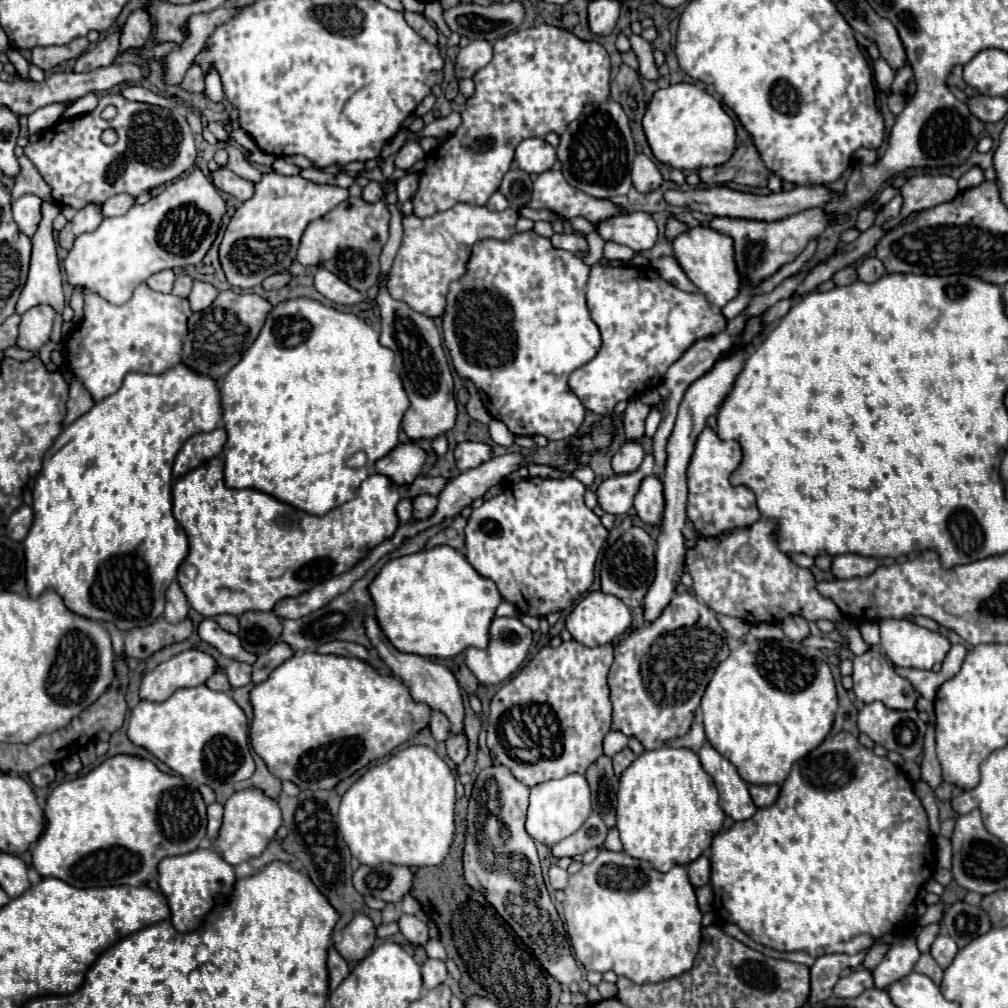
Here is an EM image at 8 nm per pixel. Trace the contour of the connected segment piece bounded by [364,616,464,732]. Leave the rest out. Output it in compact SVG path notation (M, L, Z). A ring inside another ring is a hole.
M366 616L364 618L364 626L366 626L366 636L370 638L372 646L376 648L380 660L388 666L388 670L398 676L410 690L412 698L416 702L426 702L432 710L440 710L448 716L450 724L452 724L452 732L460 732L464 730L464 704L462 704L462 694L460 694L460 688L458 688L458 682L454 678L454 674L442 666L442 664L436 664L432 662L430 658L424 658L424 656L418 656L418 654L402 654L398 652L390 640L386 638L386 634L382 632L382 628L378 626L376 618L374 616Z

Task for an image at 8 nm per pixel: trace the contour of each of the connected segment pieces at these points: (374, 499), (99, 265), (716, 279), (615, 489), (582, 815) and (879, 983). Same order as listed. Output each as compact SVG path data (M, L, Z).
M212 458L194 468L174 484L174 518L186 530L190 552L178 568L178 584L190 606L202 616L232 614L240 616L248 610L274 610L276 602L312 590L322 580L330 580L352 570L376 544L392 538L400 526L396 504L402 498L402 486L392 484L388 476L370 474L358 488L356 498L330 510L326 516L312 516L290 504L284 504L260 490L234 490L224 484L224 462Z
M196 168L188 178L176 178L146 204L132 206L124 216L104 218L94 232L76 238L64 266L70 286L90 288L112 304L132 298L138 284L166 268L184 268L202 262L218 236L226 202L208 176Z
M696 226L692 230L686 230L674 240L676 260L680 262L682 270L696 284L696 288L708 298L708 302L716 308L724 308L742 290L744 276L736 272L736 260L734 260L732 248L734 244L730 236L724 236L708 226Z
M648 454L636 472L604 480L596 492L602 510L610 514L626 514L632 508L636 492L640 490L640 480L652 474L654 474L654 458L652 454Z
M568 774L560 780L548 780L530 788L530 808L526 820L526 832L546 846L554 846L560 840L574 834L590 816L590 788L582 774Z
M904 938L902 942L894 944L884 960L872 970L874 988L886 990L892 982L908 976L914 970L914 964L918 962L920 952L916 948L914 938Z

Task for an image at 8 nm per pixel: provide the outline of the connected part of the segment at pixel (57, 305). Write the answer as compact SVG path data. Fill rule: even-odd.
M44 202L42 204L42 222L36 230L36 234L32 236L32 260L30 260L30 272L28 272L28 280L26 286L20 294L20 300L16 304L16 312L24 314L26 310L38 306L38 304L50 304L56 310L56 322L54 322L54 330L52 330L52 342L62 342L62 308L64 308L64 292L62 292L62 272L60 272L60 264L58 264L58 244L54 240L54 228L52 228L52 220L58 216L60 208L52 202Z

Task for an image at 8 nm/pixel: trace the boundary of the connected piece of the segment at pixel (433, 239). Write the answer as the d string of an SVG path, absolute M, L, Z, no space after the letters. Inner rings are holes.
M456 204L454 208L428 218L418 218L414 214L402 216L402 226L404 238L388 272L388 292L394 300L406 302L420 314L442 318L448 284L464 276L472 246L484 238L510 240L516 234L516 210L490 212L486 206Z

